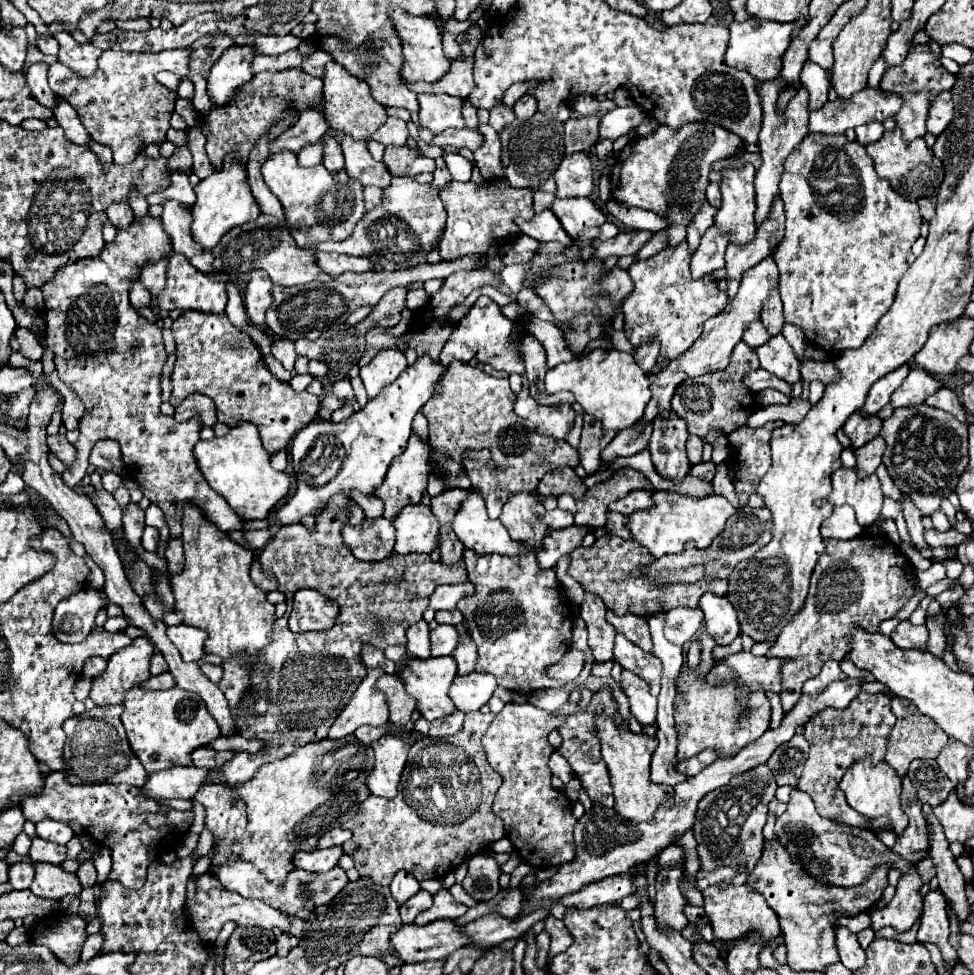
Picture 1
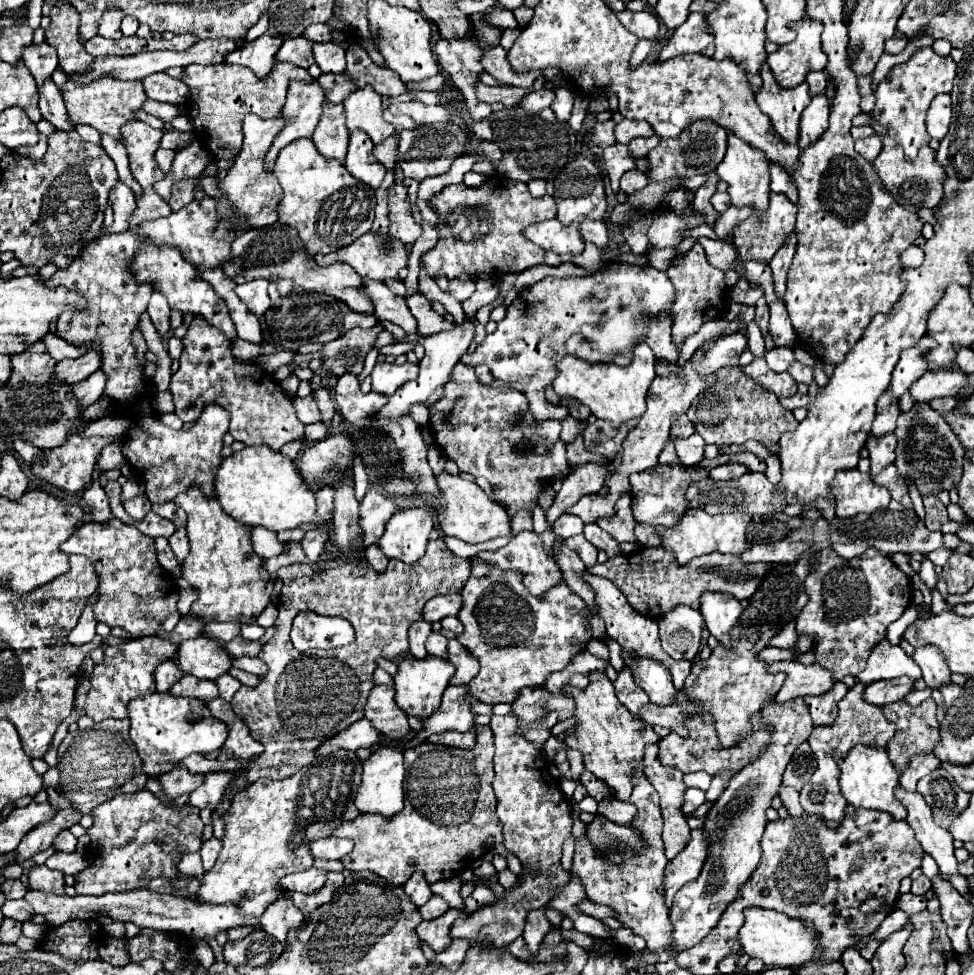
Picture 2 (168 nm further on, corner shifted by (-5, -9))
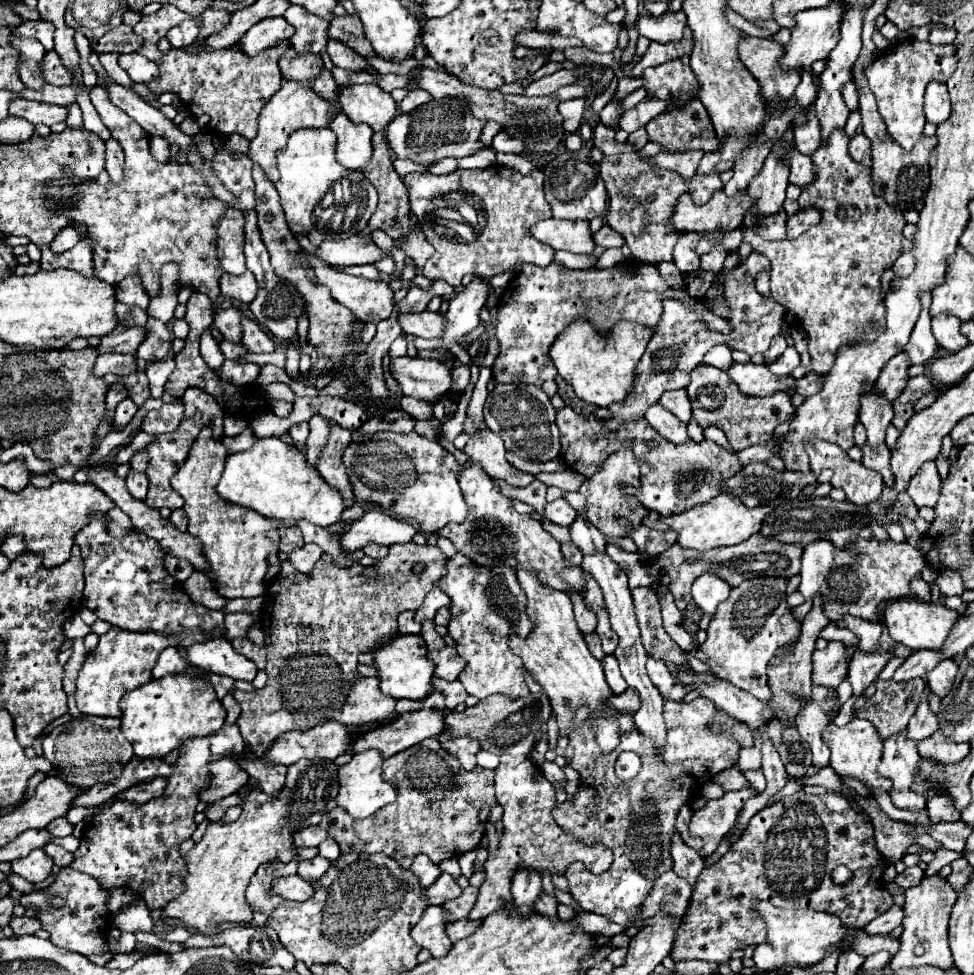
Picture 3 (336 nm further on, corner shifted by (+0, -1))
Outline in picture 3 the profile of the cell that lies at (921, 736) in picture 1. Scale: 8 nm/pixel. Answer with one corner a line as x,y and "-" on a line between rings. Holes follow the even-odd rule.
876,679
876,693
866,699
866,703
862,705
862,709
856,711
856,715
874,723
880,737
888,739
890,735
908,727
908,721
916,713
918,699
924,687
926,683
922,679

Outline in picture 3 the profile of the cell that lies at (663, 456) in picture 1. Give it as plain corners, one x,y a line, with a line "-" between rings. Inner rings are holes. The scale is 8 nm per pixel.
674,389
674,391
664,391
660,397
662,405
666,409
670,409
678,419
682,419
684,423
690,419
692,411
690,411
690,399
686,389

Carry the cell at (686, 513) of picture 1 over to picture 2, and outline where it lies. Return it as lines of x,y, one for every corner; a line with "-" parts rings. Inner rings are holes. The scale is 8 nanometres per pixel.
687,509
675,527
661,529
661,531
657,529
657,533
661,533
663,549
671,551
679,565
685,565
693,557
713,553
713,551
717,551
717,553
735,553
735,555
743,553
747,549
745,527
747,527
749,521
751,521
751,517
745,515
745,513
739,513
739,511
711,517
703,509

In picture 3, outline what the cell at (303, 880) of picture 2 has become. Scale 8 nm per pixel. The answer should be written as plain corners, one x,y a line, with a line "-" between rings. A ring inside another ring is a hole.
292,875
292,877
274,879
272,881
272,893
280,895
286,901
306,901
312,897
314,889
300,875

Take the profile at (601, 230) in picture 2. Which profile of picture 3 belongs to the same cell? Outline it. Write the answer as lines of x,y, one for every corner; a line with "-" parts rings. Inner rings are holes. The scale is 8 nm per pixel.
604,225
598,233
594,233
594,241
596,245
602,245
602,247
622,247
624,245
624,237
618,235
614,229
610,229
608,225

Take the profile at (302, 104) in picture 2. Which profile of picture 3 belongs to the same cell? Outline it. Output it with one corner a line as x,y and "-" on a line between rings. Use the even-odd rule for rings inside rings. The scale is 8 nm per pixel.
290,47
280,59
280,71
286,79
296,79
302,85
310,87
312,77
322,69
322,57
312,53
298,53

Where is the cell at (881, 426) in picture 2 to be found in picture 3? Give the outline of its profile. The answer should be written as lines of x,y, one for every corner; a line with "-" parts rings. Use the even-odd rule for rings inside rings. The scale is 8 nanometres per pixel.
902,351
898,355
894,355
886,365
884,369
880,371
880,377
876,381
876,387
882,391
882,395
888,399
888,401
894,401
902,389
906,387
906,381
908,381
908,369
910,369
910,359
908,355

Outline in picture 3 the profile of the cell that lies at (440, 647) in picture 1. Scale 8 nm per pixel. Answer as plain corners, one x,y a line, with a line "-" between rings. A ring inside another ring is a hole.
424,621
424,623
422,623
422,637
424,637
424,641
426,641
426,645
428,645
430,651
432,651
432,649
444,649
444,647
446,647
444,639
436,633
434,627
436,627
434,621

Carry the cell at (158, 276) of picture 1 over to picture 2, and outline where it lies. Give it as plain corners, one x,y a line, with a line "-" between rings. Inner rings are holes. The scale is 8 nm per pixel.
153,291
151,301
149,301
149,307
147,307
147,313
149,313
153,325
157,327
159,335
161,337
167,335
167,331
171,329
169,327
169,313
171,313
171,309
167,305
167,299
163,299
163,295
159,291

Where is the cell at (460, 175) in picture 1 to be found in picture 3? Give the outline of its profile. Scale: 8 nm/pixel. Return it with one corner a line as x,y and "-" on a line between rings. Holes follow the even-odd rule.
492,147
486,148
470,157
458,160
460,169
484,169
496,165
496,152

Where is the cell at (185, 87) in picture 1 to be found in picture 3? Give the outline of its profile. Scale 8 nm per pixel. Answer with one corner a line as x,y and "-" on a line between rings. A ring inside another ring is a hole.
140,53
120,55
118,65
130,75
132,81
138,81
138,83
148,83
158,77
158,65

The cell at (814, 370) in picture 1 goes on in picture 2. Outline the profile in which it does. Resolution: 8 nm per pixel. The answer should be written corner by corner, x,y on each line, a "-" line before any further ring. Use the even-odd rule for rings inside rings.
793,363
793,367
789,369
789,373
793,375
793,379
795,379
797,383
805,383
805,385
811,385
811,383
813,383
813,369
807,367
807,365

